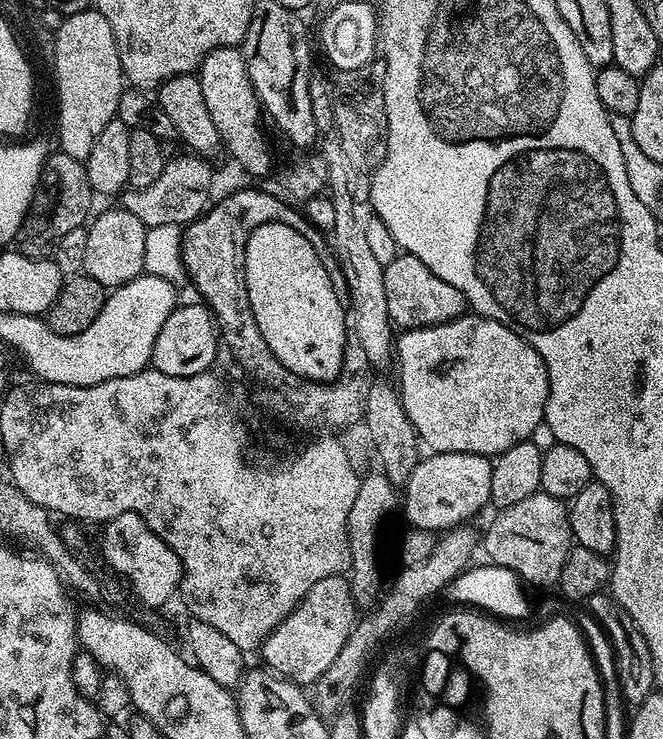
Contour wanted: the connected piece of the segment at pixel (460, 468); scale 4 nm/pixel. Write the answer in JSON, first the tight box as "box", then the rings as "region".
{"box":[402,452,492,534],"region":[[[432,452],[414,466],[408,483],[402,488],[402,512],[413,529],[443,534],[451,528],[467,525],[484,507],[489,507],[492,460],[478,454]]]}

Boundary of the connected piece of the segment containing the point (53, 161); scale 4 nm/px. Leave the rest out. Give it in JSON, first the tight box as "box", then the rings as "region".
{"box":[27,150,94,240],"region":[[[59,150],[53,151],[44,161],[32,205],[28,208],[27,231],[38,238],[60,240],[62,234],[70,234],[70,230],[85,227],[93,211],[92,199],[94,193],[90,186],[90,178],[86,178],[84,161],[70,158],[70,154]]]}

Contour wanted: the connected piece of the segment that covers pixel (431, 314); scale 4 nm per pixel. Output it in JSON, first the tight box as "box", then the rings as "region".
{"box":[383,254,466,329],"region":[[[401,254],[394,262],[383,265],[386,299],[389,317],[397,329],[430,328],[434,324],[445,324],[465,315],[466,301],[462,290],[442,282],[434,270],[430,270],[418,258]]]}

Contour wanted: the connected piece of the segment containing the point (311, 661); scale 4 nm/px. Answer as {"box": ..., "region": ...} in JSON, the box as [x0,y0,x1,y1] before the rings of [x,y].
{"box":[263,575,358,686],"region":[[[343,575],[315,582],[312,589],[302,598],[300,605],[264,641],[263,663],[293,684],[312,686],[341,653],[342,646],[346,645],[352,628],[357,624],[357,619],[358,605],[352,599],[352,586]]]}

